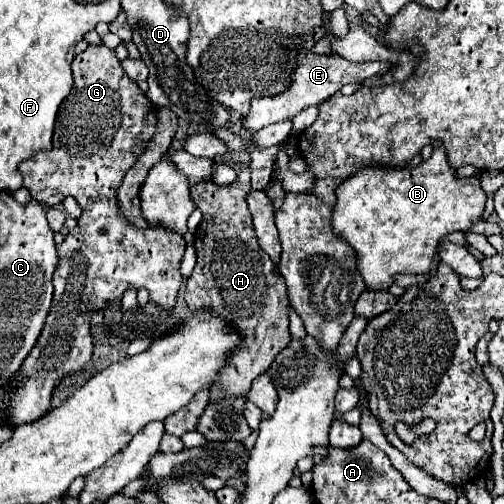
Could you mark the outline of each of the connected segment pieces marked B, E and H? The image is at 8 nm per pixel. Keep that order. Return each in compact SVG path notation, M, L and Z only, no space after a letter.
M435 147L427 161L413 169L367 165L359 173L343 179L337 187L337 203L333 207L333 231L345 239L359 255L357 267L369 289L387 289L395 273L429 273L441 237L453 231L467 231L481 221L485 209L485 191L479 179L459 177L447 159L445 147Z
M305 51L297 59L297 69L295 69L295 73L291 77L291 85L289 85L289 89L285 93L281 93L277 97L255 97L251 101L251 113L245 119L245 127L259 131L265 125L271 125L271 123L277 123L277 121L283 121L283 119L293 119L305 107L327 101L343 85L361 83L363 79L371 77L371 75L383 75L391 67L393 65L387 63L387 61L361 61L361 63L353 63L353 61L347 61L345 57L339 57L337 53L333 53L333 55L317 55L313 51Z
M245 169L233 185L221 187L213 181L199 181L191 187L191 199L201 209L203 219L195 231L197 265L187 279L185 301L193 313L197 309L213 309L243 335L243 345L231 353L217 383L211 387L211 403L223 395L249 393L253 379L269 369L273 357L291 339L287 287L271 257L257 243L253 217L245 201L251 191L249 179L249 169Z

